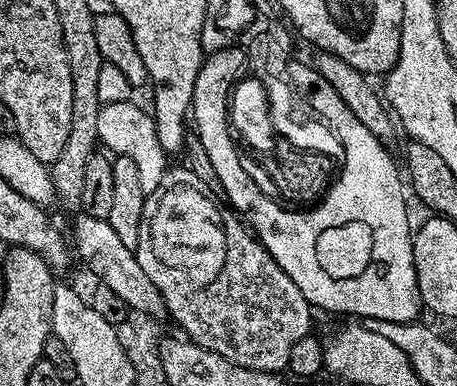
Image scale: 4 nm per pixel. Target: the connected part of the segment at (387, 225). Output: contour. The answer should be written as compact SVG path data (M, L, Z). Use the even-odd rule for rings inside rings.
M231 44L227 50L209 55L203 61L194 85L192 126L198 129L196 137L216 168L216 176L226 194L225 201L273 256L276 264L280 264L292 284L300 288L311 307L318 309L319 306L334 314L355 314L358 320L415 321L424 307L413 266L407 191L399 163L397 166L393 156L386 151L389 150L387 143L372 136L365 124L360 124L348 104L340 100L340 92L335 92L324 76L316 74L313 86L310 83L311 67L298 60L298 70L294 70L298 90L302 90L310 102L322 102L335 121L338 134L342 134L342 142L346 142L346 174L342 174L338 190L330 194L330 202L326 202L318 214L282 214L282 210L270 206L270 202L254 190L254 182L242 174L242 166L238 166L234 150L230 150L230 138L226 138L222 102L226 102L226 86L230 86L230 78L234 78L234 70L238 70L238 62L242 62L245 54L244 49Z

